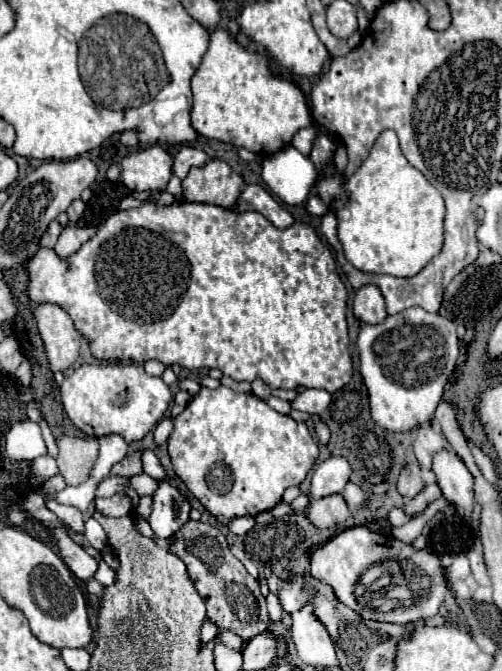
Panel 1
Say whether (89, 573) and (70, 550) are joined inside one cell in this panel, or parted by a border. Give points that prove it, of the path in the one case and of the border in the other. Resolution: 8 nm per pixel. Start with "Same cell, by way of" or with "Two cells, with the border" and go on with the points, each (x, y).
Same cell, by way of (83, 559)

